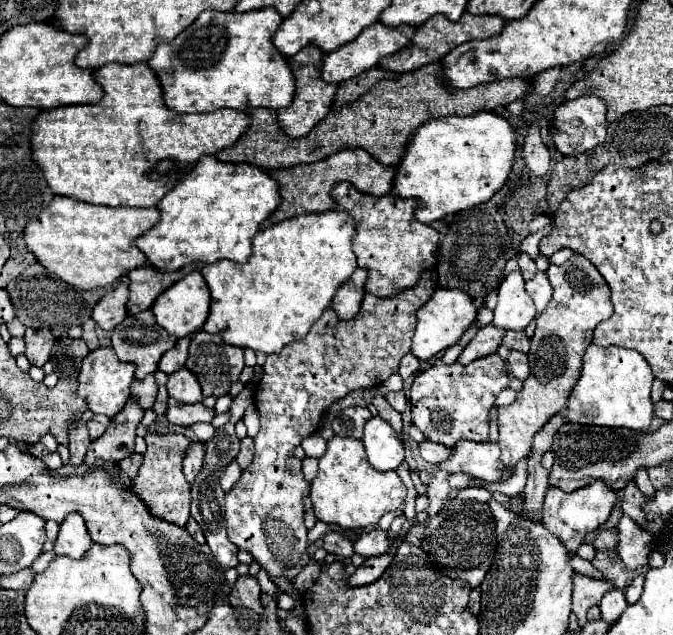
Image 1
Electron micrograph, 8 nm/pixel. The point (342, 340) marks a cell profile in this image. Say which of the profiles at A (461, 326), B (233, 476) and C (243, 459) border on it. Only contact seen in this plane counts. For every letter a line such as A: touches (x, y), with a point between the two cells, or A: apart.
A: touches (416, 318)
B: touches (236, 482)
C: touches (253, 455)

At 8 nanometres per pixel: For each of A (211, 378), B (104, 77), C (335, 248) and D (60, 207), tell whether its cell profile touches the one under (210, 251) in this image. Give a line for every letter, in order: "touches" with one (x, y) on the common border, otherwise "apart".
A: apart
B: touches (184, 175)
C: touches (233, 260)
D: touches (144, 232)

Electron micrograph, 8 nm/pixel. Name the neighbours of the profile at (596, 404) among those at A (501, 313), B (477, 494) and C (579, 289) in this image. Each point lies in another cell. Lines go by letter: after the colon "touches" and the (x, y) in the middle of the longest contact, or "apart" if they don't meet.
A: apart
B: apart
C: touches (578, 377)

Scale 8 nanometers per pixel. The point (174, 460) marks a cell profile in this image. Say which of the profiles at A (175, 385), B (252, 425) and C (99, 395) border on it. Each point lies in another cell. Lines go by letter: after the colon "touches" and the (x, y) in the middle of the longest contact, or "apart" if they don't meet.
A: apart
B: apart
C: apart

